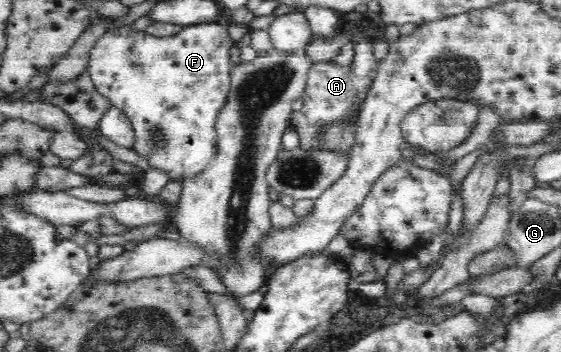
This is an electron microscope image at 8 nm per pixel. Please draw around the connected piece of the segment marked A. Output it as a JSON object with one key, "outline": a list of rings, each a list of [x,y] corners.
{"outline":[[[361,38],[354,42],[354,58],[351,65],[340,66],[331,61],[314,63],[307,74],[306,92],[300,110],[290,113],[289,127],[297,127],[299,147],[316,150],[317,144],[313,140],[323,123],[330,123],[333,119],[343,120],[350,115],[353,101],[362,101],[368,93],[372,80],[377,75],[378,62],[373,55],[373,41]]]}

